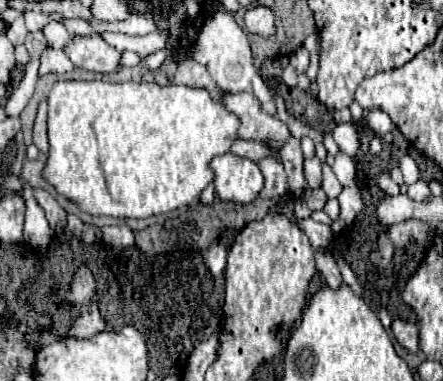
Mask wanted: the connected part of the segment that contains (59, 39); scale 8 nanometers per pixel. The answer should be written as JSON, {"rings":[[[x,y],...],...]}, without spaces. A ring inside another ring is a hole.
{"rings":[[[58,20],[48,22],[42,32],[44,32],[46,42],[48,42],[50,48],[62,48],[62,46],[68,42],[68,38],[70,38],[70,32],[68,32],[68,30],[64,28],[64,24],[58,22]]]}

